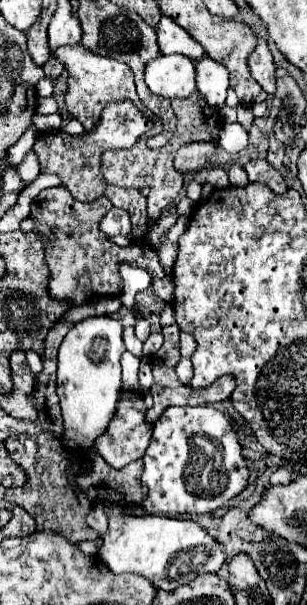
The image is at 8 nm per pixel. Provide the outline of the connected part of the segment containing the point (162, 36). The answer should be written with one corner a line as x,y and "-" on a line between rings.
161,16
157,24
157,42
163,54
183,54
193,62
199,62
205,56
205,50
195,42
181,26
177,26
169,16

